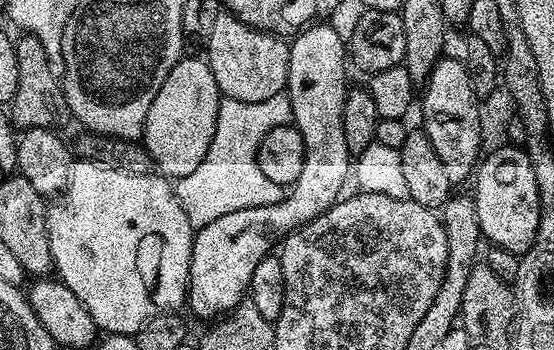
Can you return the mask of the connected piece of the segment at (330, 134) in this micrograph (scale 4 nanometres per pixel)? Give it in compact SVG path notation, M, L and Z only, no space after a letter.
M316 21L303 28L290 40L289 77L285 93L291 102L291 123L301 133L305 145L305 165L301 177L291 184L283 200L271 206L237 209L237 213L225 213L217 221L195 231L195 240L191 250L189 281L187 282L186 306L199 319L211 319L228 314L234 307L244 302L247 286L253 281L253 273L266 255L272 254L271 247L287 238L292 231L302 227L311 219L316 219L331 206L339 202L344 194L343 186L353 171L353 156L349 145L345 145L345 125L343 124L343 106L349 90L347 67L349 68L349 51L341 37L327 21Z

